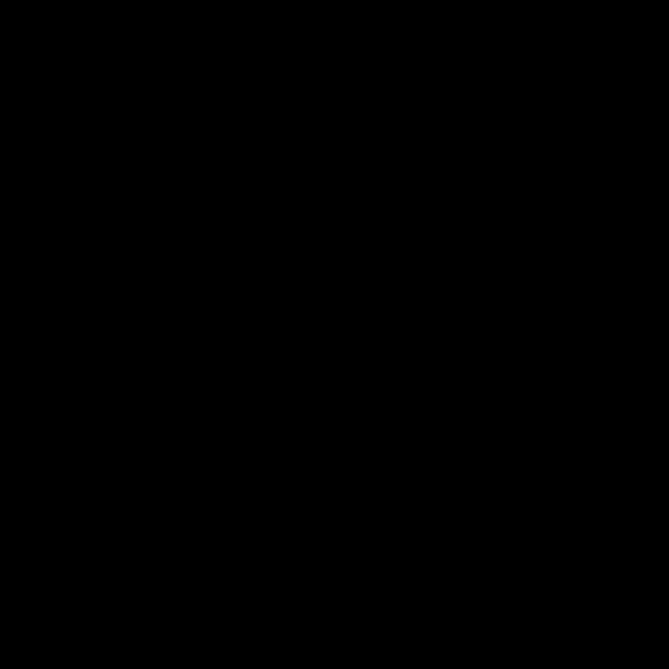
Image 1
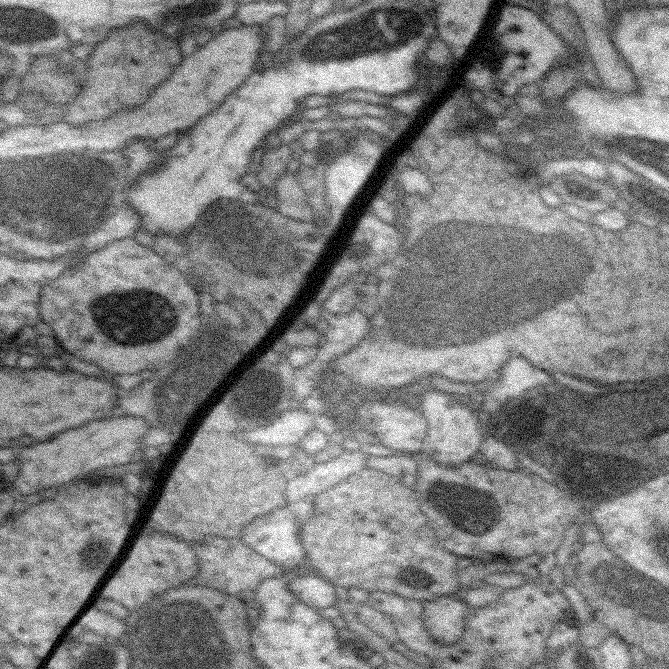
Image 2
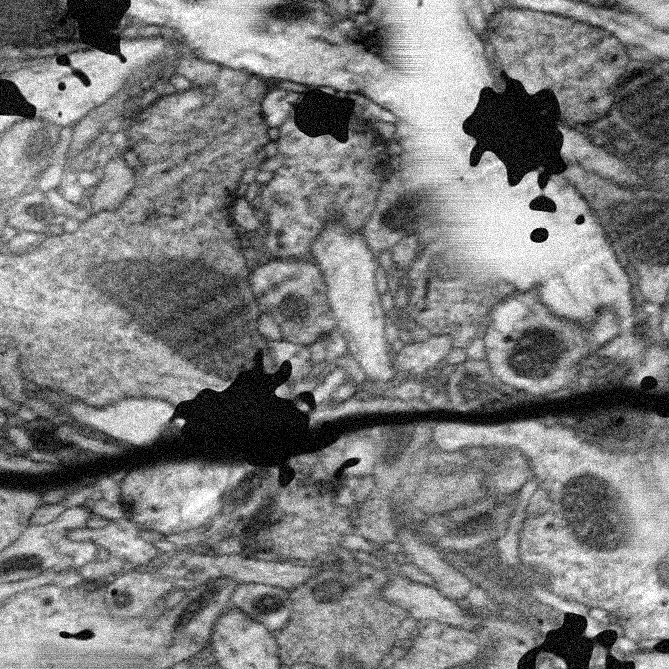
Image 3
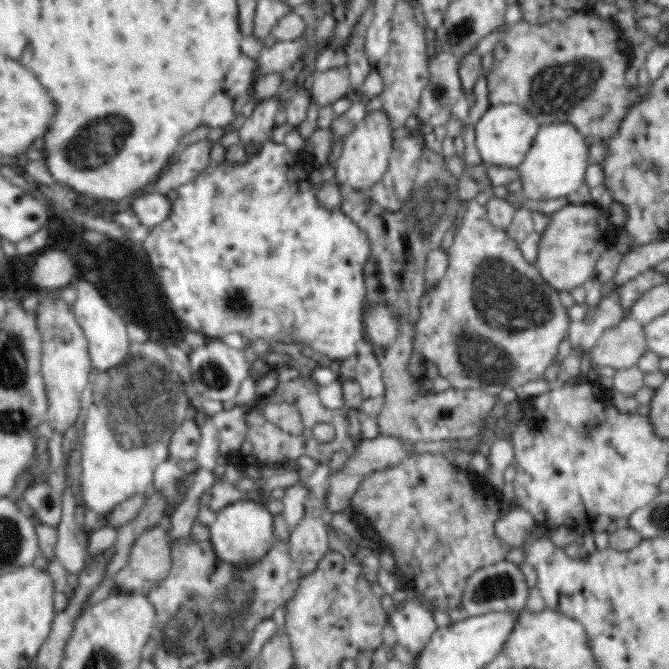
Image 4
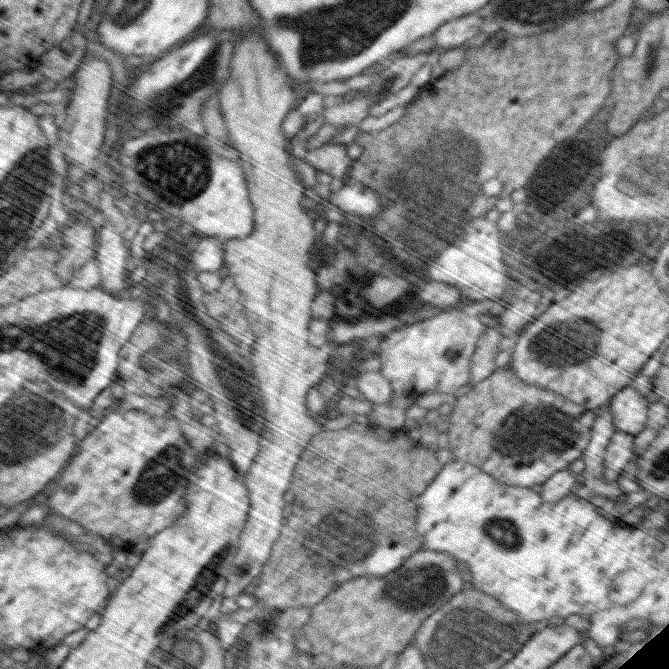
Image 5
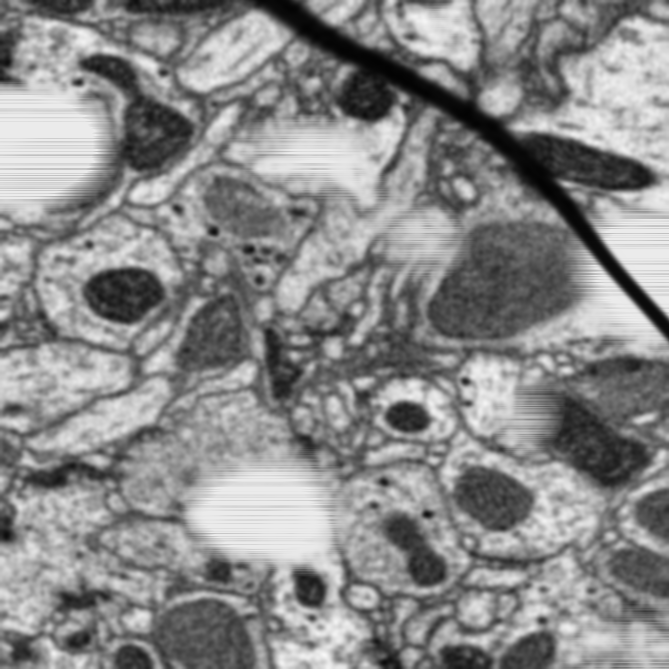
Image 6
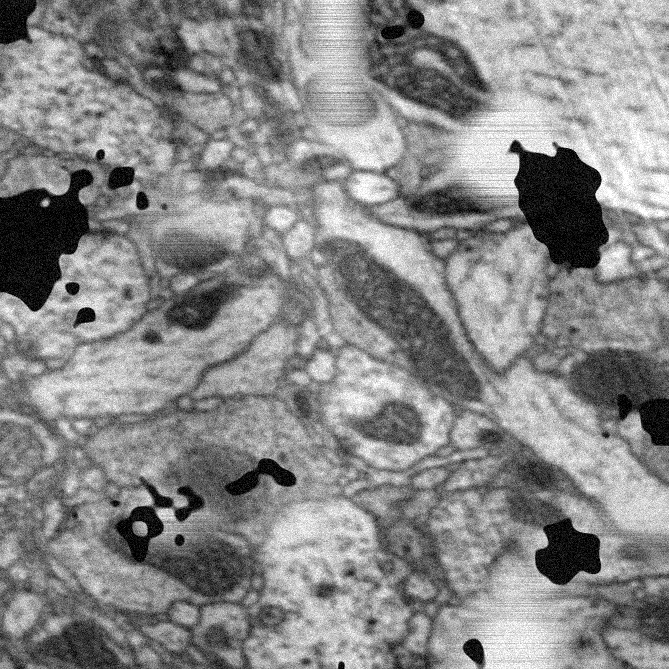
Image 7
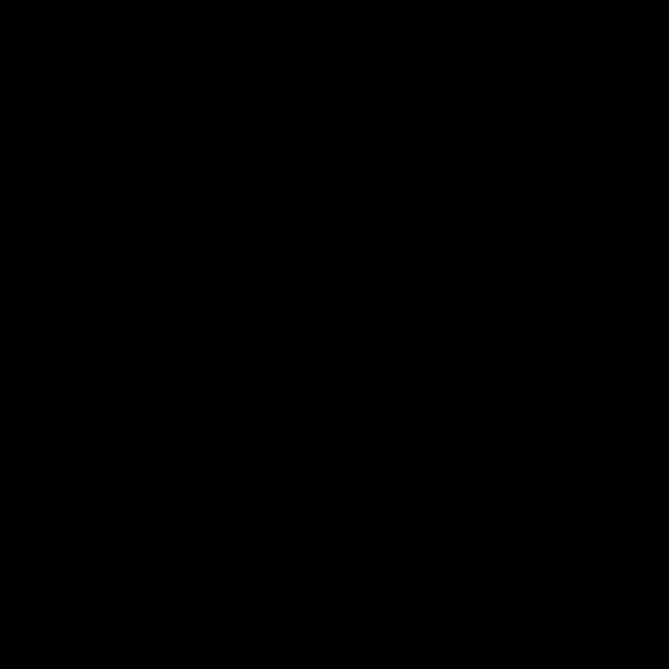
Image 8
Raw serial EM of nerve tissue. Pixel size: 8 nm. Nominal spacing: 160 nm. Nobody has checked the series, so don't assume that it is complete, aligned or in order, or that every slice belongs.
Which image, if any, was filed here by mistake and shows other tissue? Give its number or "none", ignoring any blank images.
4

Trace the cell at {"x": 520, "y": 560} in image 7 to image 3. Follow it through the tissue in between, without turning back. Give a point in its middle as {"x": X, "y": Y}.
{"x": 239, "y": 647}

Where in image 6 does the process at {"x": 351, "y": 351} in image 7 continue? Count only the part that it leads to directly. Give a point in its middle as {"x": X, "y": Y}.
{"x": 409, "y": 408}

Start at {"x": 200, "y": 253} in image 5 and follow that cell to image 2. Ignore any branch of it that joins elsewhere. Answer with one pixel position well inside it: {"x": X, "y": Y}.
{"x": 370, "y": 49}

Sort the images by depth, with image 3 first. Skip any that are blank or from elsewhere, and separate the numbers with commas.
3, 2, 6, 5, 7

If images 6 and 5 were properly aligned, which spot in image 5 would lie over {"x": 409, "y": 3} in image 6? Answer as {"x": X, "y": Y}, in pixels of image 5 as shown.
{"x": 146, "y": 26}

